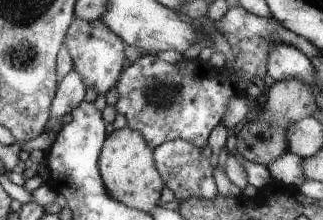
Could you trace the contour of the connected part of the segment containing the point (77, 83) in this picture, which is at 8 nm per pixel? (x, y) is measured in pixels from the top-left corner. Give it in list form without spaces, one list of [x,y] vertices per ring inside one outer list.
[[[72,69],[59,83],[55,99],[51,103],[51,117],[47,121],[47,129],[59,132],[62,127],[61,117],[69,114],[69,111],[79,105],[85,99],[87,85],[83,81],[83,75]]]

